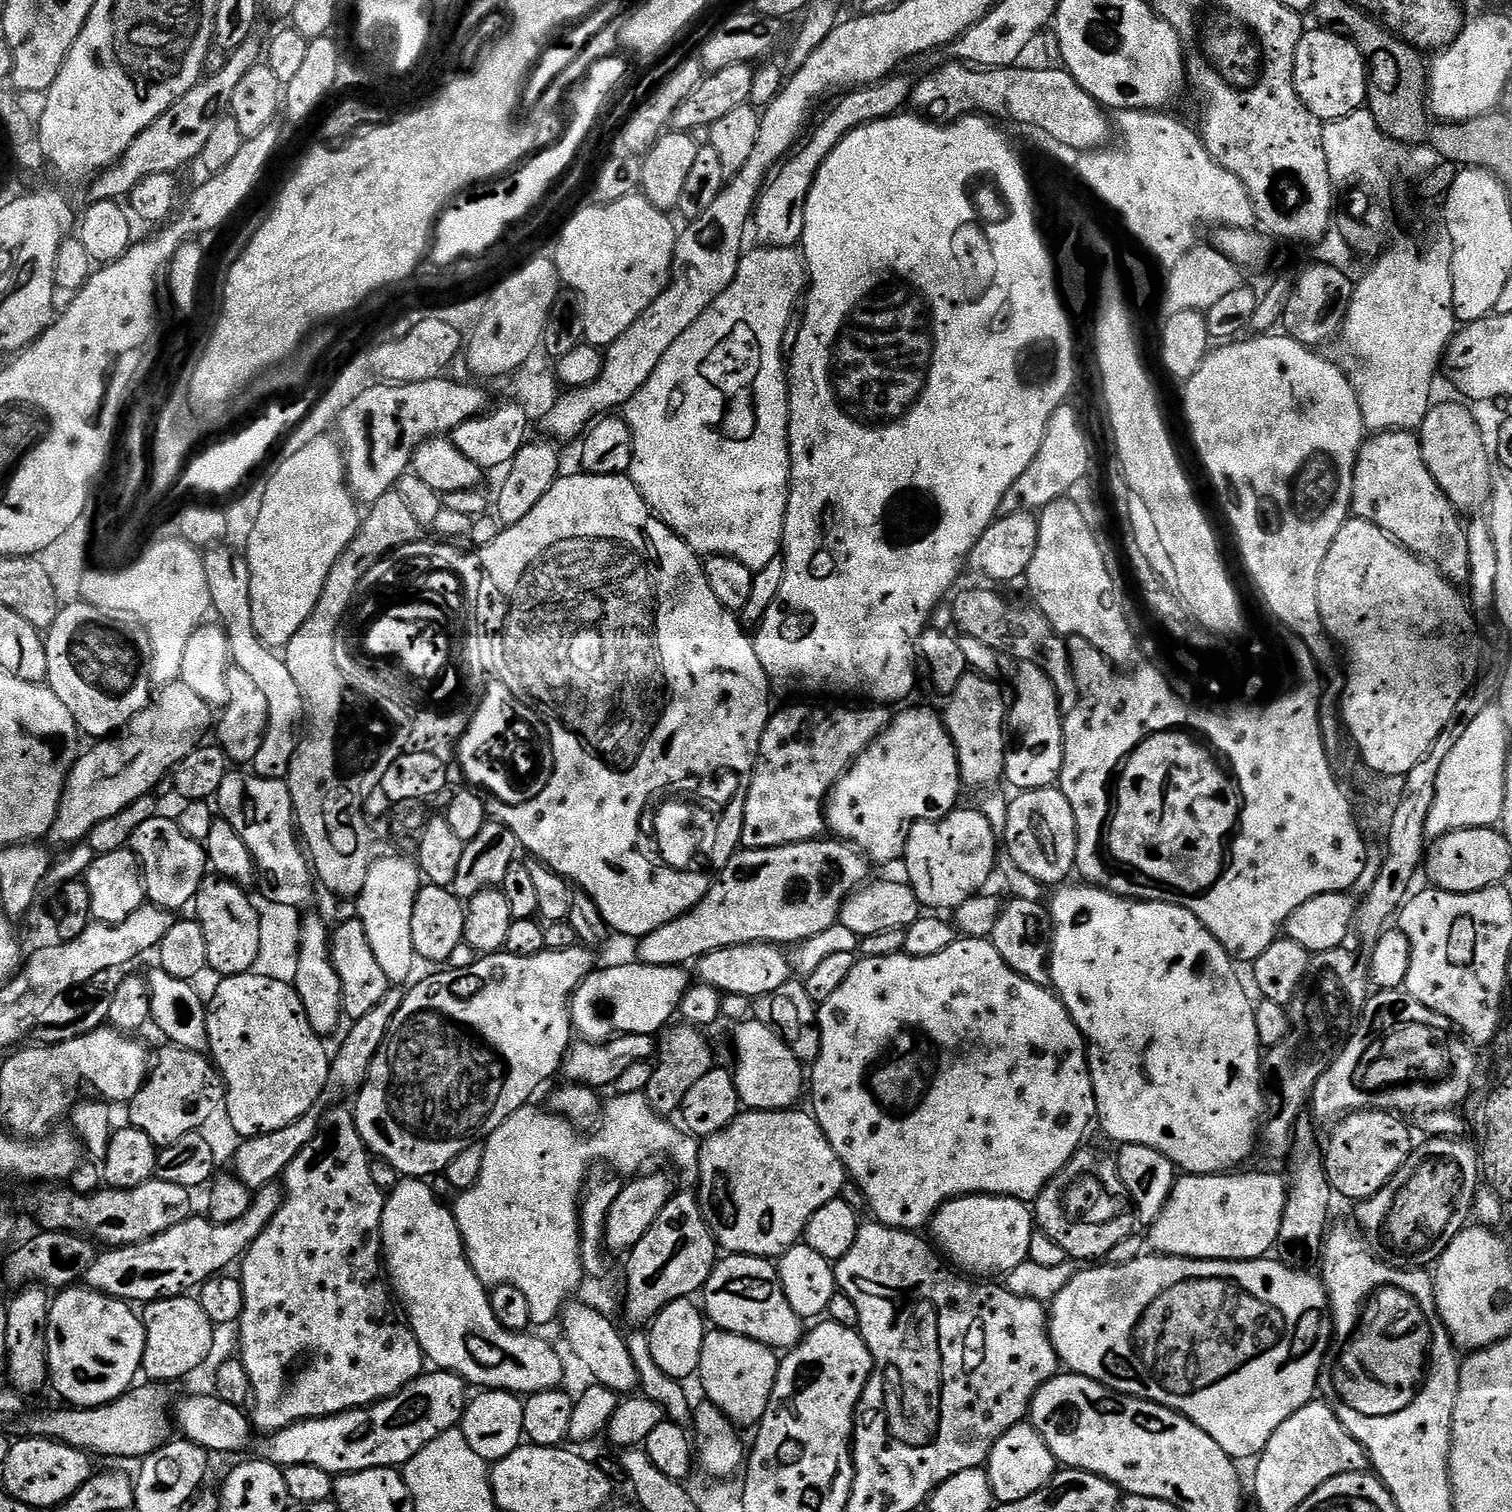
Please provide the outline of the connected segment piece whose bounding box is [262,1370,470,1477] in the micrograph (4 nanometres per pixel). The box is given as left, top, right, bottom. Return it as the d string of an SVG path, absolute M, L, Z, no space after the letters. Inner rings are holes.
M428 1370L393 1396L365 1408L351 1408L337 1416L298 1420L271 1433L264 1444L263 1459L286 1469L290 1466L318 1466L333 1477L345 1472L371 1468L394 1468L408 1464L422 1446L438 1434L457 1427L470 1399L470 1388L463 1377L453 1372Z

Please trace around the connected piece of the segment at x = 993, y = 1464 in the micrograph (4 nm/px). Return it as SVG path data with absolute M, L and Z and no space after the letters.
M1025 1422L1006 1430L1002 1438L994 1446L988 1456L986 1471L990 1478L992 1495L996 1504L1022 1502L1022 1498L1030 1498L1030 1494L1038 1494L1058 1471L1058 1465L1050 1446L1038 1434L1038 1430L1031 1423Z

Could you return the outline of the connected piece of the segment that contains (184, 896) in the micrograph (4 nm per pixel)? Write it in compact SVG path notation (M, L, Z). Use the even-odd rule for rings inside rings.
M157 814L142 822L142 826L134 830L130 847L140 863L147 903L176 914L179 913L179 908L184 908L187 904L189 907L195 901L210 868L208 854L201 841L182 834L175 819L167 820L163 814Z

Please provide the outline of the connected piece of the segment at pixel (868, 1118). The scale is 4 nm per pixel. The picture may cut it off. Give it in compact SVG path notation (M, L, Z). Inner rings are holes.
M958 938L950 946L946 946L946 950L942 950L938 954L930 954L930 958L914 958L907 954L901 954L898 956L887 956L886 958L870 958L866 956L857 959L853 969L850 970L850 974L846 975L846 980L842 982L838 990L835 990L834 994L827 998L824 1004L819 1005L818 1023L820 1025L820 1053L810 1068L811 1115L816 1117L818 1126L826 1134L830 1146L834 1146L834 1154L838 1154L838 1158L844 1164L845 1173L850 1177L851 1183L853 1180L860 1187L860 1192L864 1195L864 1200L868 1203L869 1210L876 1215L873 1217L879 1223L891 1228L920 1230L923 1224L924 1227L931 1225L932 1217L940 1209L940 1205L945 1204L947 1200L955 1200L957 1196L1009 1196L1015 1200L1023 1200L1025 1202L1035 1201L1040 1191L1058 1174L1058 1170L1062 1170L1062 1166L1066 1166L1066 1162L1070 1162L1072 1155L1080 1151L1085 1143L1084 1135L1087 1134L1088 1127L1094 1124L1094 1121L1097 1119L1092 1072L1088 1068L1088 1050L1084 1042L1084 1035L1080 1033L1078 1026L1070 1018L1066 1006L1061 1002L1055 991L1049 990L1043 984L1030 982L1026 978L1022 978L1022 974L1010 970L1010 966L1006 966L1002 954L998 954L998 950L992 945L991 939L969 940L967 938Z

